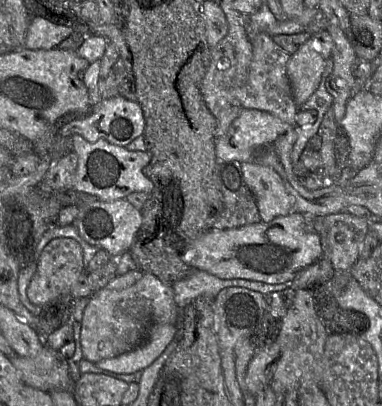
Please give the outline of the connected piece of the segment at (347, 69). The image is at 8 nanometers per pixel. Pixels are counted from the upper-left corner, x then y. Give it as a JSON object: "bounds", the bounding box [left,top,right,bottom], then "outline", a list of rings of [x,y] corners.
{"bounds":[326,23,357,126],"outline":[[[329,23],[327,32],[333,40],[333,70],[327,78],[326,89],[333,97],[334,117],[339,126],[346,114],[347,103],[354,93],[353,66],[357,55],[345,32],[338,25]]]}

